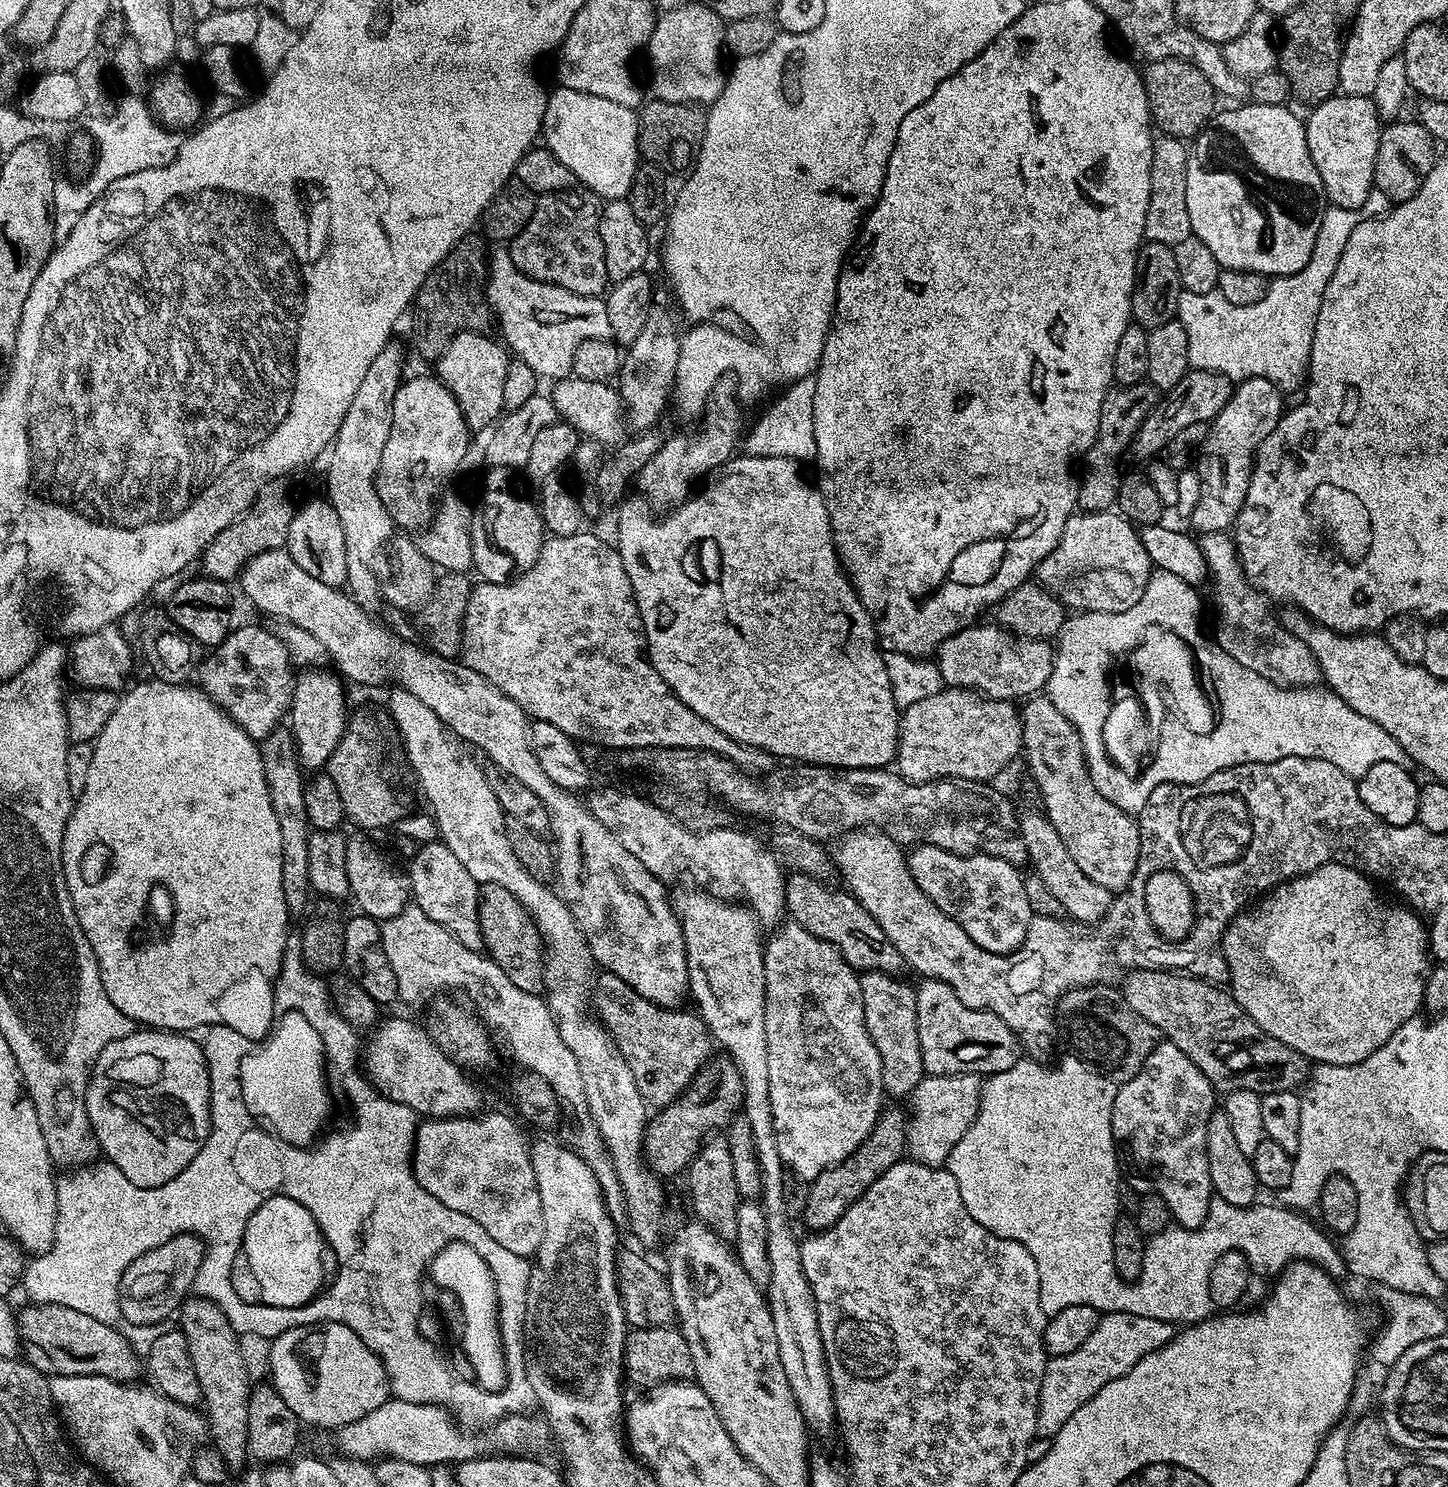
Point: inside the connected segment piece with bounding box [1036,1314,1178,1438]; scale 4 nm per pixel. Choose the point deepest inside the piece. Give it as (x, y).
(1070, 1380)

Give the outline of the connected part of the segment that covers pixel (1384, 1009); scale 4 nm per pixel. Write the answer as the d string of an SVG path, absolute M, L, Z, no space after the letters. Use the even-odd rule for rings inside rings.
M1327 864L1318 870L1296 876L1292 880L1279 884L1278 887L1265 891L1251 906L1238 913L1224 930L1222 947L1226 966L1228 967L1227 983L1230 985L1232 996L1258 1022L1258 1026L1270 1038L1278 1038L1286 1046L1298 1050L1308 1061L1316 1064L1357 1064L1374 1050L1378 1050L1407 1020L1417 1015L1416 1011L1424 1008L1424 991L1428 985L1430 971L1430 949L1428 947L1428 929L1419 912L1411 907L1399 908L1396 904L1387 904L1376 893L1377 885L1364 873L1345 864Z

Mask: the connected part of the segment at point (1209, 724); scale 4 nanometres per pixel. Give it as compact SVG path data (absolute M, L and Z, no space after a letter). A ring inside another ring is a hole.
M1150 626L1144 631L1144 637L1140 639L1139 644L1132 649L1131 660L1132 668L1138 675L1149 676L1152 680L1161 680L1168 687L1168 692L1172 695L1172 700L1176 703L1181 718L1184 719L1183 727L1187 731L1205 736L1216 729L1217 709L1198 675L1196 657L1193 656L1188 643L1178 638L1178 634L1162 626Z

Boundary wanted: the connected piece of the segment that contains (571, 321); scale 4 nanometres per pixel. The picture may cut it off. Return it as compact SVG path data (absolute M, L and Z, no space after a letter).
M506 250L492 252L488 258L488 277L492 280L491 295L492 302L496 304L496 309L500 312L501 320L504 322L507 335L503 340L508 345L511 355L517 360L526 362L530 370L538 378L544 376L548 382L557 380L567 380L573 375L572 363L574 362L574 352L582 342L587 339L608 340L612 336L610 328L610 317L607 314L605 301L598 296L579 296L570 290L562 290L562 286L547 284L541 280L530 278L510 258Z

